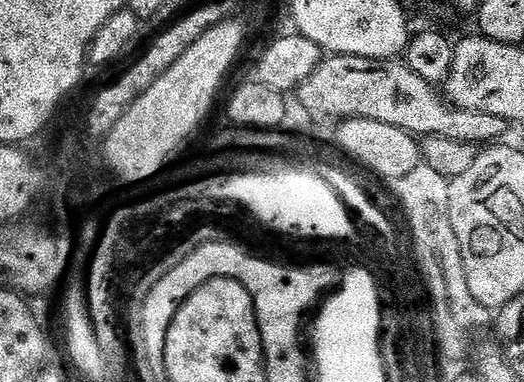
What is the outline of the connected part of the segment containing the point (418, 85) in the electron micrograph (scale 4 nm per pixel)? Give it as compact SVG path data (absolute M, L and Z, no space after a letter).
M323 56L315 70L304 79L302 85L299 85L296 96L298 96L299 103L308 112L315 113L318 117L376 119L380 123L392 123L392 127L400 127L419 138L443 137L482 147L487 143L494 143L505 138L502 136L508 129L508 123L504 119L500 119L496 115L488 115L488 111L468 111L450 104L441 92L436 91L435 86L420 79L420 75L416 75L416 71L412 71L398 59L377 61L367 57Z

